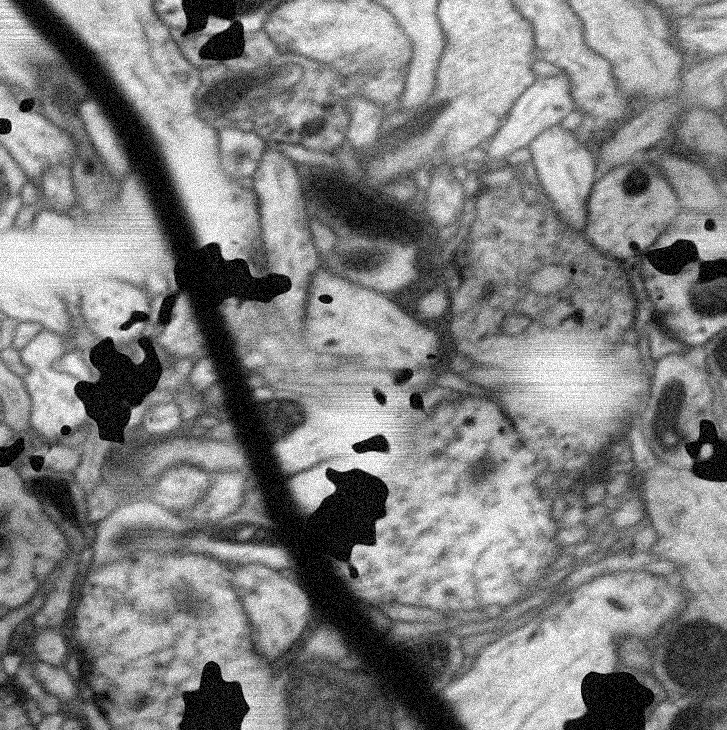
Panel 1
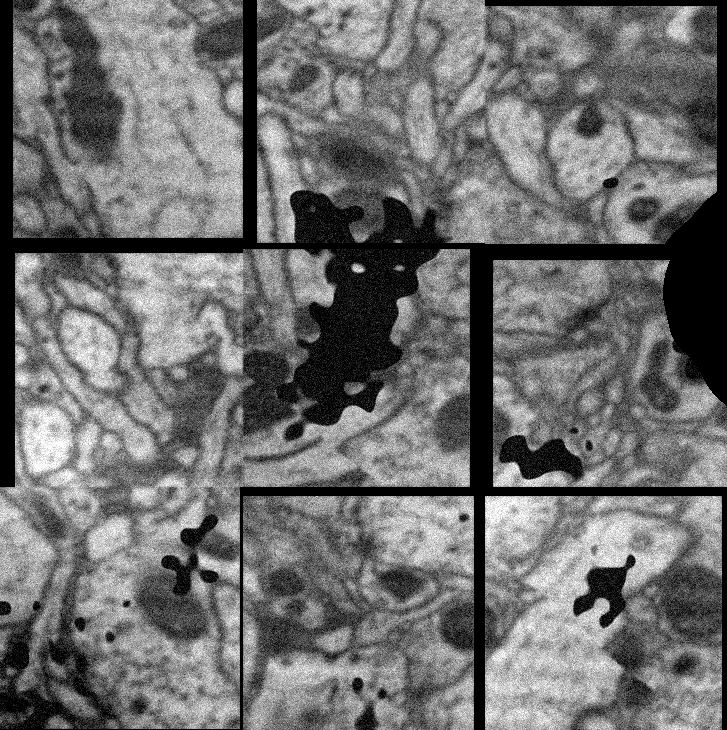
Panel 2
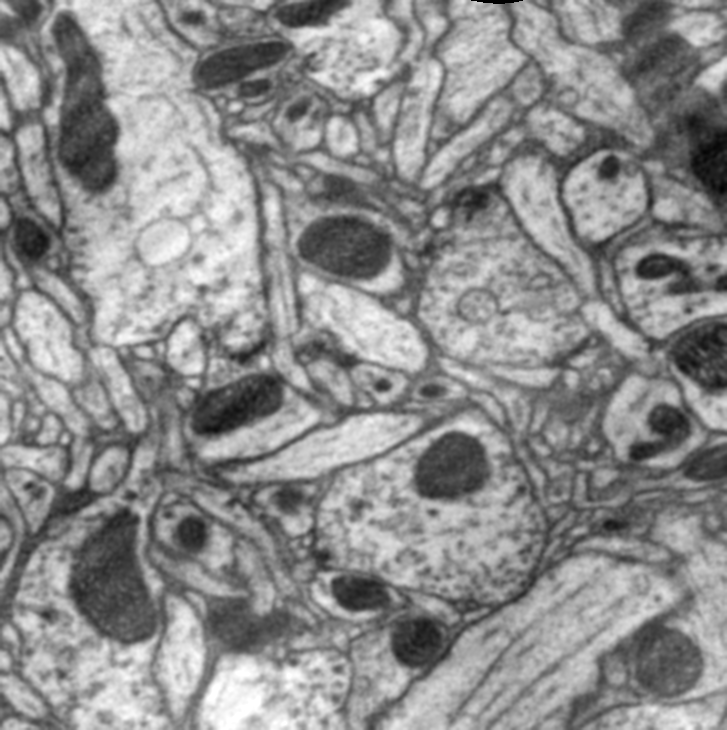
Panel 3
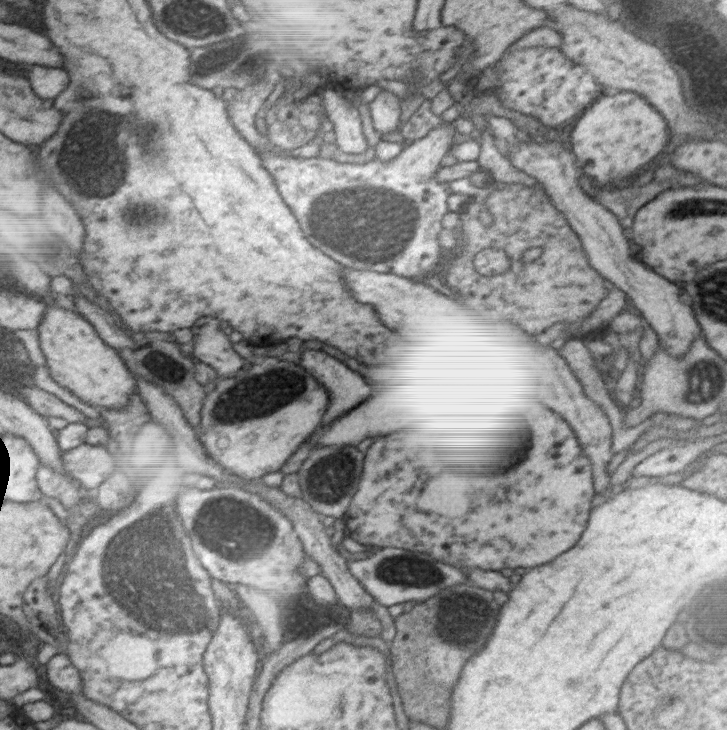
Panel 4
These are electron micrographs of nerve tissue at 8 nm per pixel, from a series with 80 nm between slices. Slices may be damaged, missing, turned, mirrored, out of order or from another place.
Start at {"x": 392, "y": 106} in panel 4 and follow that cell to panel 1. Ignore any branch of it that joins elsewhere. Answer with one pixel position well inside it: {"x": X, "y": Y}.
{"x": 415, "y": 7}

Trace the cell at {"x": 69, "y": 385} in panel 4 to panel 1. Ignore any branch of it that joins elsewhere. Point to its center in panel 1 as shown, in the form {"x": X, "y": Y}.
{"x": 118, "y": 313}

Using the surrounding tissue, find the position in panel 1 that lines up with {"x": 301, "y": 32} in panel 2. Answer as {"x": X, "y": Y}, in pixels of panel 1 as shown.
{"x": 312, "y": 81}

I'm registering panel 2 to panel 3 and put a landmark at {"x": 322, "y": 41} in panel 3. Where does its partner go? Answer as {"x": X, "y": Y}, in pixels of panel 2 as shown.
{"x": 321, "y": 9}

